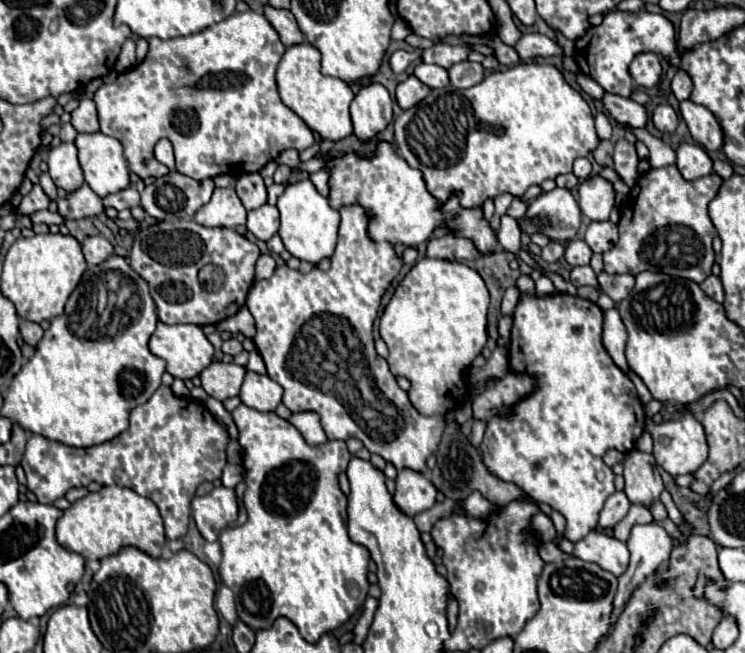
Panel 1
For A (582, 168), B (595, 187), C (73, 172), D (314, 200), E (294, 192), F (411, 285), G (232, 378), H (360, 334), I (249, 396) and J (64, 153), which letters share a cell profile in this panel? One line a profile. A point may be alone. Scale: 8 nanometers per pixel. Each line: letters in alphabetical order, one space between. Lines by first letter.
A
B
C J
D E
F
G
H
I

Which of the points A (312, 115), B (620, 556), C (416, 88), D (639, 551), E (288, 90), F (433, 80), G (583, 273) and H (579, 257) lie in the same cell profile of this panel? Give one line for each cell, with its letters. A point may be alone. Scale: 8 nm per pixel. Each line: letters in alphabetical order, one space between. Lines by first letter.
A E
B
C
D
F
G
H

